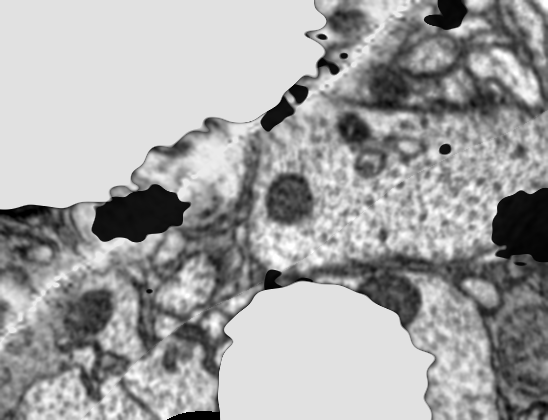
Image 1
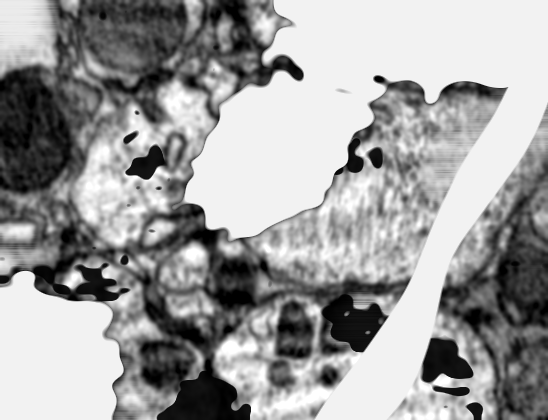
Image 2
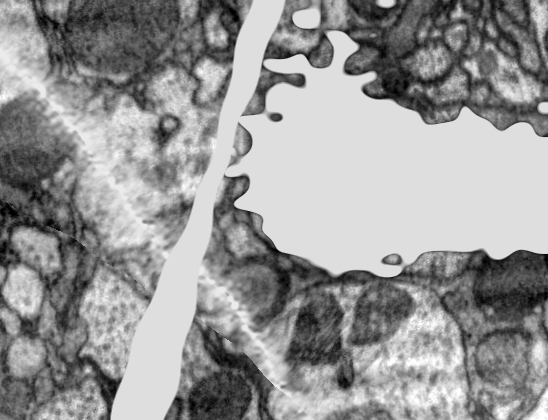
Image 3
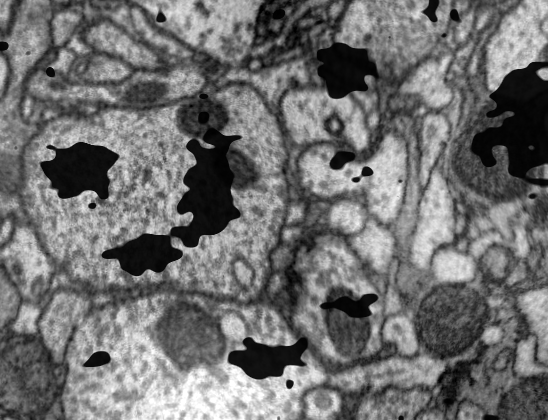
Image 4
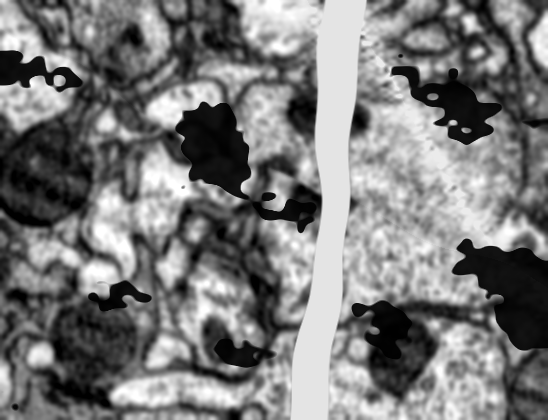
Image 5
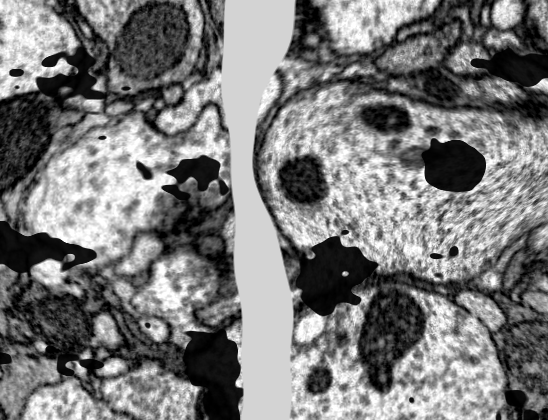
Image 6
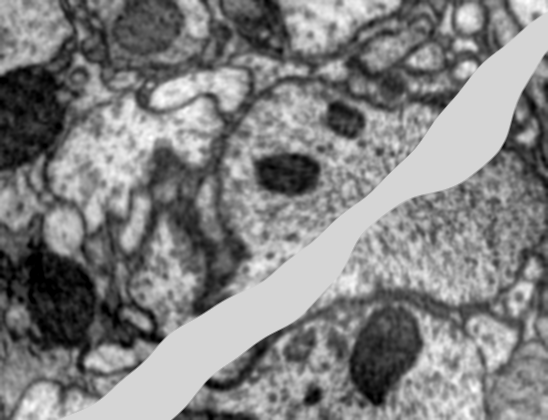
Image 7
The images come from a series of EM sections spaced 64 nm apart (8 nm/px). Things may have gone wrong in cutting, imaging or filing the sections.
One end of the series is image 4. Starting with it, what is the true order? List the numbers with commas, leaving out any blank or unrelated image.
4, 5, 7, 6, 1, 2, 3

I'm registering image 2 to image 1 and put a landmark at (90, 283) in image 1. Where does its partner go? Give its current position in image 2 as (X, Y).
(73, 276)

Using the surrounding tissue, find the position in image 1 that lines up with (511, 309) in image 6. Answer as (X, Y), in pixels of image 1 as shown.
(516, 289)

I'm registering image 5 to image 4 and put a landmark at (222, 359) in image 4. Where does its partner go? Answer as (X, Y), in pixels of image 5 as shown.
(371, 380)

